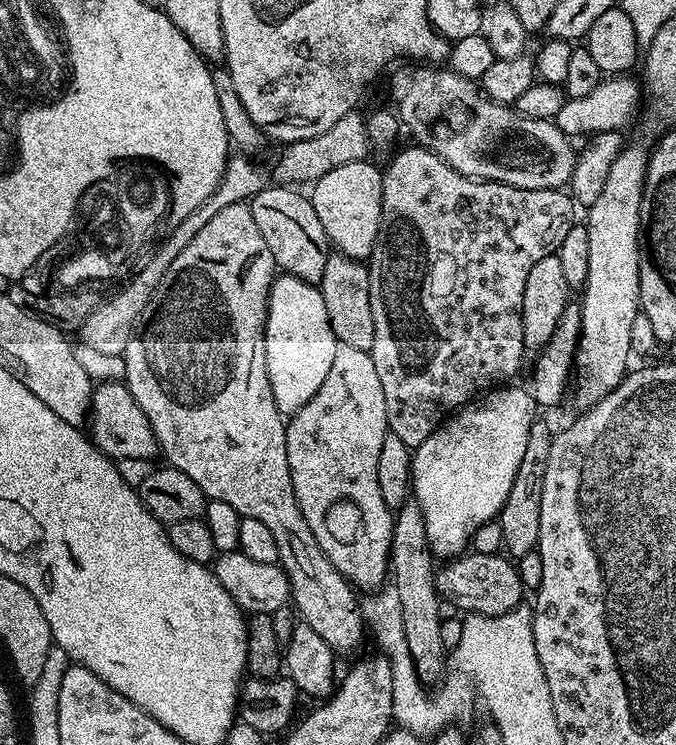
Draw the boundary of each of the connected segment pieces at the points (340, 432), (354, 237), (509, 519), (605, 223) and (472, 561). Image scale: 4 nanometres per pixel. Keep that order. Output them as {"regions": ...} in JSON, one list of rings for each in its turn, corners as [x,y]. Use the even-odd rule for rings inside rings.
{"regions":[[[[337,343],[336,349],[334,350],[334,362],[330,365],[330,374],[326,374],[326,382],[322,382],[318,394],[314,394],[314,398],[310,398],[310,402],[306,402],[306,406],[302,406],[296,412],[291,413],[290,419],[287,421],[286,458],[290,462],[294,494],[298,498],[298,506],[302,510],[302,518],[306,518],[306,526],[310,526],[310,530],[314,534],[318,546],[324,551],[329,562],[342,573],[349,584],[355,586],[357,589],[379,589],[383,585],[380,583],[383,582],[384,576],[386,580],[390,572],[394,512],[393,509],[386,506],[385,500],[382,499],[382,489],[378,486],[378,453],[382,450],[382,438],[386,438],[389,435],[386,394],[382,394],[382,382],[378,382],[378,370],[374,370],[372,353],[366,350],[358,350],[354,346]]],[[[367,159],[348,162],[344,166],[330,170],[328,174],[311,185],[310,199],[322,222],[331,247],[337,253],[351,260],[367,261],[376,245],[376,235],[380,229],[380,211],[382,210],[381,169],[368,164]]],[[[543,418],[532,421],[526,451],[518,466],[518,474],[514,474],[514,486],[510,486],[510,494],[506,494],[506,502],[498,517],[504,539],[503,551],[509,557],[519,558],[537,551],[542,530],[542,482],[546,482],[546,462],[550,462],[550,446],[553,439],[554,428]]],[[[622,147],[616,161],[610,166],[602,194],[598,194],[596,201],[586,208],[586,223],[590,234],[590,270],[586,274],[586,282],[582,289],[584,300],[579,301],[580,339],[574,353],[574,383],[570,388],[570,396],[576,399],[580,410],[593,408],[599,400],[605,400],[624,381],[630,368],[628,356],[633,355],[630,326],[634,326],[634,318],[637,312],[641,311],[640,207],[644,197],[644,179],[648,173],[648,158],[649,153],[640,148]]],[[[464,554],[455,561],[455,564],[460,572],[444,572],[441,576],[439,573],[438,592],[441,597],[450,597],[461,613],[477,616],[502,616],[511,612],[513,608],[521,607],[523,600],[520,599],[526,595],[526,589],[520,580],[517,565],[507,555]]]]}

